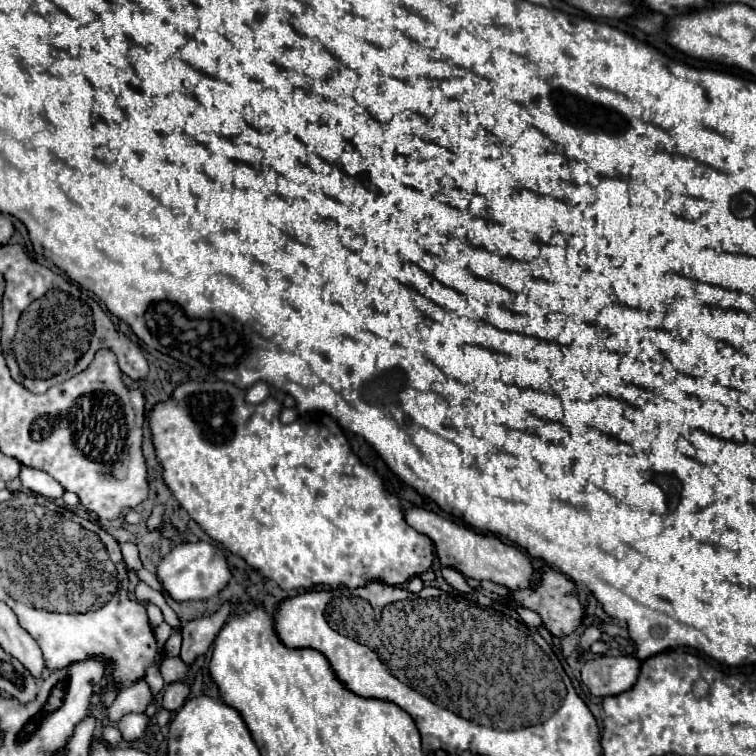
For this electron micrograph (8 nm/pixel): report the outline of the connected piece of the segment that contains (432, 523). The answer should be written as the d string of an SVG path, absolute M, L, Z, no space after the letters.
M418 507L406 511L406 521L408 521L410 527L428 535L434 541L436 553L438 553L442 565L454 567L466 577L472 577L472 579L478 579L478 581L492 581L492 583L502 585L510 591L530 589L530 587L534 587L534 583L538 579L538 573L532 567L530 559L518 547L506 545L494 535L476 533L476 531L464 527L464 525L458 525L450 519L444 519L436 513L432 513L432 511L424 511L424 509L418 509Z

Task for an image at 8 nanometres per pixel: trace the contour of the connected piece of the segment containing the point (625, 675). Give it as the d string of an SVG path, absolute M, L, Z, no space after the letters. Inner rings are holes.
M600 655L582 667L582 681L596 697L620 695L634 685L640 671L640 661L634 657Z

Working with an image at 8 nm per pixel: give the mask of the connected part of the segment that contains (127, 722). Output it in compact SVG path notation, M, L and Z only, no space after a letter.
M128 713L118 721L118 729L124 741L142 739L148 729L148 715L146 713Z

